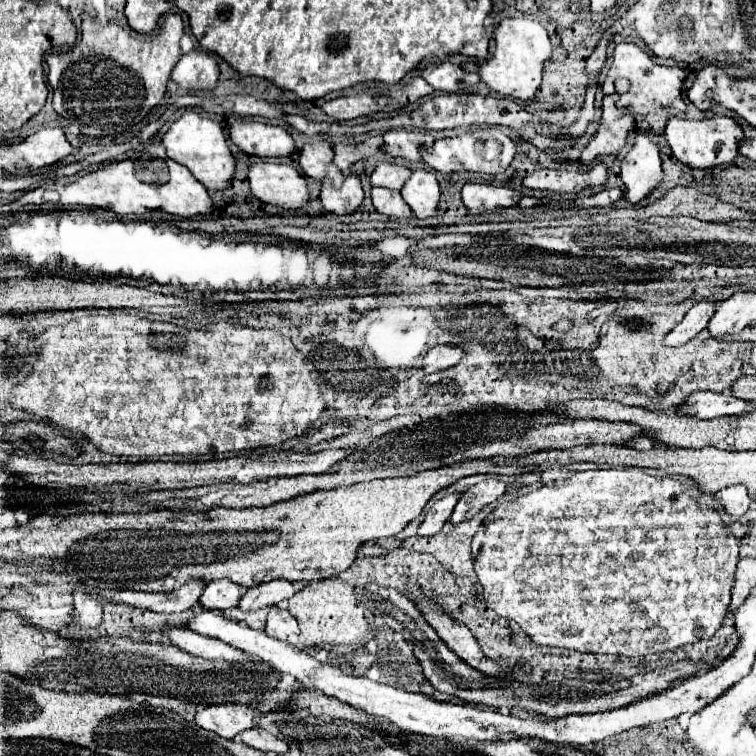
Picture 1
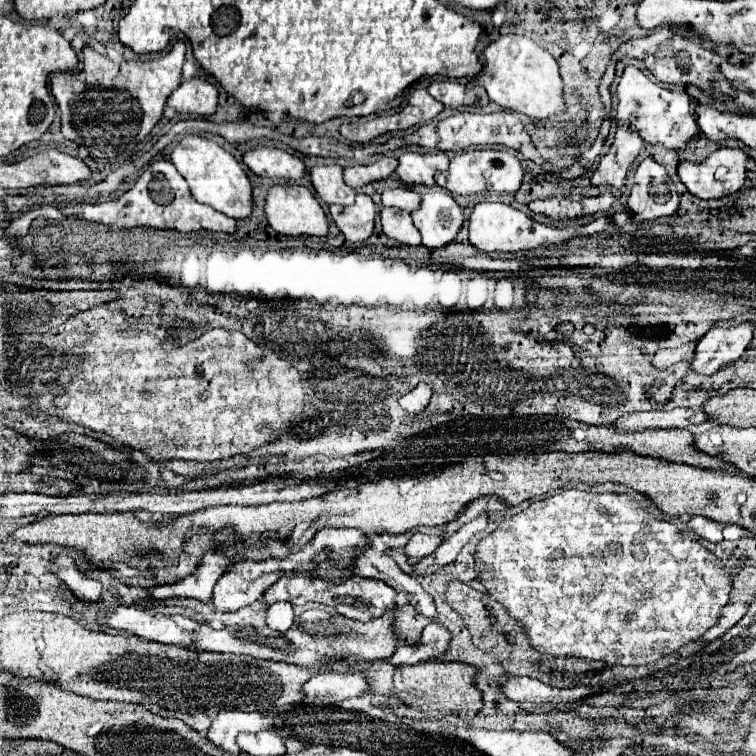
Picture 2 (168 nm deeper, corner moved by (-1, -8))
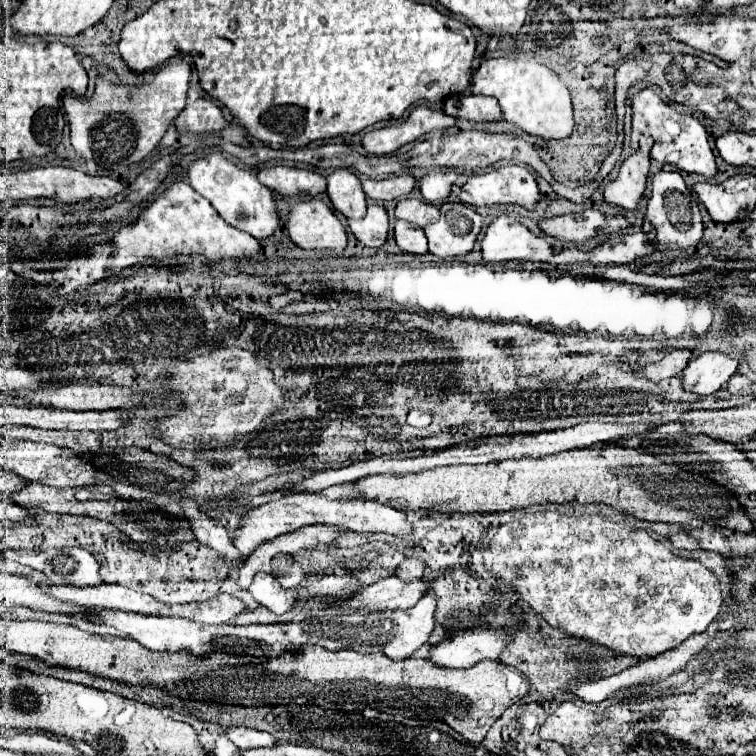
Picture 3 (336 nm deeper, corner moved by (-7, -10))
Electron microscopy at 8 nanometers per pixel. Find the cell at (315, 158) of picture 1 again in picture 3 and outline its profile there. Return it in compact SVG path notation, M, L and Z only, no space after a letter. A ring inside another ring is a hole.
M337 168L327 176L327 194L345 218L361 218L367 210L367 198L359 176L353 170Z

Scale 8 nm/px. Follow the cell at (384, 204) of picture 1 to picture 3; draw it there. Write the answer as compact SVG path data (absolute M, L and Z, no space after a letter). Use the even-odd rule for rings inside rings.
M397 220L395 240L397 240L397 246L401 248L403 254L427 254L429 252L427 244L425 244L423 230L405 222L405 220Z

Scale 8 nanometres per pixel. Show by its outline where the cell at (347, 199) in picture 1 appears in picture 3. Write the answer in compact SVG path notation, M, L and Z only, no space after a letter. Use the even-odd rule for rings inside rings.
M371 204L367 208L365 218L349 220L349 228L363 246L381 248L387 240L387 234L389 234L389 216L383 206Z

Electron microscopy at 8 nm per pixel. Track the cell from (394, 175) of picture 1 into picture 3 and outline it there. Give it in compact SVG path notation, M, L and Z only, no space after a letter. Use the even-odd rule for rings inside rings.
M403 198L395 208L395 216L399 220L407 220L419 228L425 228L427 224L439 220L441 214L439 214L439 208L433 204L425 204L423 200L417 200L417 198Z

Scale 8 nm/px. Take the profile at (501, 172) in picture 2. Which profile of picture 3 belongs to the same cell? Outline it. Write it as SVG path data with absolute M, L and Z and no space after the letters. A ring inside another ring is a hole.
M499 164L487 168L485 174L475 174L467 180L465 186L455 186L453 194L471 206L493 206L493 204L519 204L527 210L535 210L535 204L541 200L539 186L531 172L519 164Z

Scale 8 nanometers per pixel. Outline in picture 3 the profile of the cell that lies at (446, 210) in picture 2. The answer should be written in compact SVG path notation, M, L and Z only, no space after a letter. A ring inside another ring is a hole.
M463 202L441 204L441 220L425 226L429 252L437 258L469 254L483 226L483 216Z

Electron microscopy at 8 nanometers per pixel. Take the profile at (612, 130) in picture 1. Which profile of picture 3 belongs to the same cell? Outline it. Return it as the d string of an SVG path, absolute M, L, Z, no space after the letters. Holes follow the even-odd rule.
M641 137L639 152L631 154L619 170L617 180L605 188L605 202L629 212L637 212L643 192L647 188L650 170L650 150L654 144L651 137Z

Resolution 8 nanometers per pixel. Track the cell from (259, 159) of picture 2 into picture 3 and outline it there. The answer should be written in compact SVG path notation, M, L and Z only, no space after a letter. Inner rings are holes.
M275 166L265 168L257 174L259 182L267 186L269 190L281 194L281 196L297 196L297 194L311 194L317 196L327 190L325 176L307 170L307 168L287 168L287 166Z

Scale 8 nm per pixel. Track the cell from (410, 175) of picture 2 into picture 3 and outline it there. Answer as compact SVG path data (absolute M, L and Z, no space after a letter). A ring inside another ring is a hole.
M429 170L429 174L425 174L419 180L419 190L425 202L439 204L445 198L449 198L453 186L459 186L459 184L463 186L465 180L467 180L465 174L457 174L453 170Z

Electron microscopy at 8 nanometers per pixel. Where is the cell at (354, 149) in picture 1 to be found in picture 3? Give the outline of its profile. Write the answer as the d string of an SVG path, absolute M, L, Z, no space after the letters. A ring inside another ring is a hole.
M399 174L393 178L385 178L385 180L365 180L363 182L363 190L367 198L377 200L377 202L397 200L401 196L407 196L413 192L415 186L417 182L411 174Z

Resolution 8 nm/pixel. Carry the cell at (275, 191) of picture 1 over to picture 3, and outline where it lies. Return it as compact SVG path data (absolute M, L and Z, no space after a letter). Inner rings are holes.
M321 200L293 204L287 220L289 238L305 250L333 250L337 256L347 248L347 232L341 220Z

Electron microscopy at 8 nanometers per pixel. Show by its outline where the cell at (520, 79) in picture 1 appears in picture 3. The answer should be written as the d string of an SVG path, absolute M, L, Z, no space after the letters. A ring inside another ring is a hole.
M489 58L473 72L471 92L495 96L499 100L503 120L515 124L531 136L545 140L563 140L573 132L573 108L569 90L559 76L545 64L531 58Z

